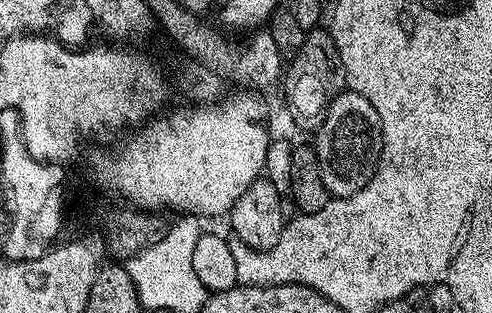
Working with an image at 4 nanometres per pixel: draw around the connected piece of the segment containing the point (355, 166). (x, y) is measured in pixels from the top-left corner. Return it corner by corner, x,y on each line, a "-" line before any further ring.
344,89
328,105
326,113
323,114
323,124
313,135
313,146
321,165
321,181
325,181
325,189
332,197
344,199
369,187
372,177
379,170
379,154
383,152
383,130
379,124
377,109
373,109
373,105
369,105
369,101
365,97
361,97
361,93

